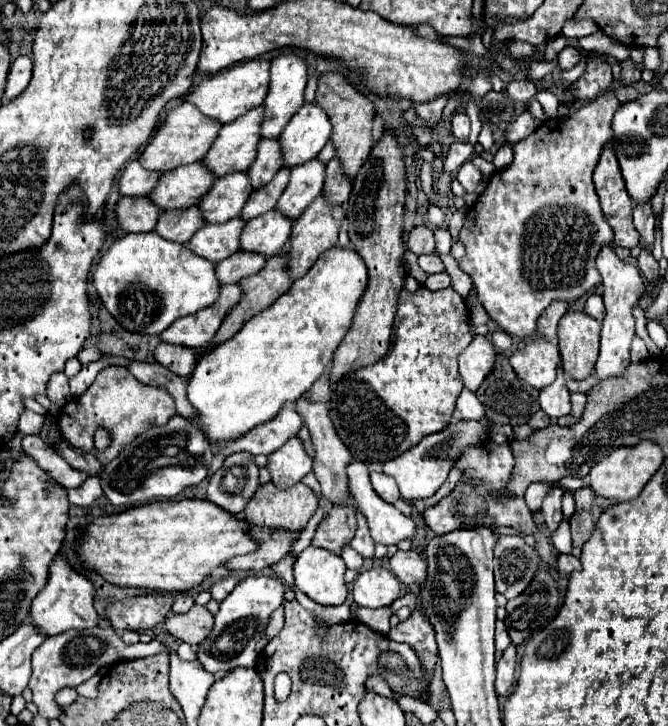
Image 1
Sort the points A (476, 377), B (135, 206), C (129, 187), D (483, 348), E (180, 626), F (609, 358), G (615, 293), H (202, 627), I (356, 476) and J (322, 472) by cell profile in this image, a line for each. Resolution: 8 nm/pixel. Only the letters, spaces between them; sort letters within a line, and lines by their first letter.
A D
B
C
E H
F G
I
J

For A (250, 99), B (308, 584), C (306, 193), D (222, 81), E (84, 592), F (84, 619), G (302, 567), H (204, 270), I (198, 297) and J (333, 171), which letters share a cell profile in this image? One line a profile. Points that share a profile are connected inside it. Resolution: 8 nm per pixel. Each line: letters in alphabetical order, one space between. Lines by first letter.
A D
B G
C
E F
H I
J

